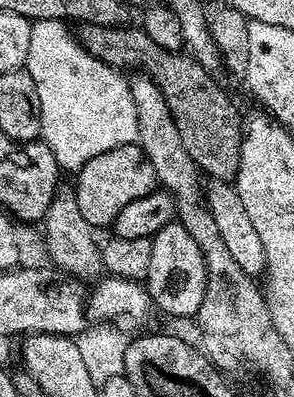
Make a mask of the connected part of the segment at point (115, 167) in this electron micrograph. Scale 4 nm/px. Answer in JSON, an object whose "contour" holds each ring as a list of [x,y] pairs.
{"contour":[[[138,144],[122,145],[105,151],[99,157],[89,159],[79,170],[73,181],[76,201],[85,219],[94,227],[110,226],[115,217],[133,199],[141,199],[156,188],[157,182],[153,163],[139,148]]]}

